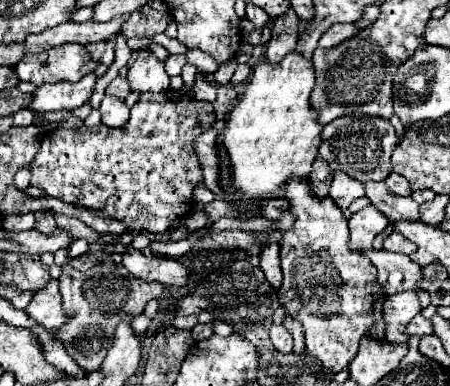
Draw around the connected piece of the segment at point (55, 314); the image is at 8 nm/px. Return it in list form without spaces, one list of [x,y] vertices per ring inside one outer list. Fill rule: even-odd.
[[[50,279],[48,285],[34,295],[30,305],[26,307],[26,313],[36,323],[40,323],[46,331],[60,329],[70,319],[70,315],[62,307],[62,297],[60,297],[60,291],[58,291],[58,281]]]

